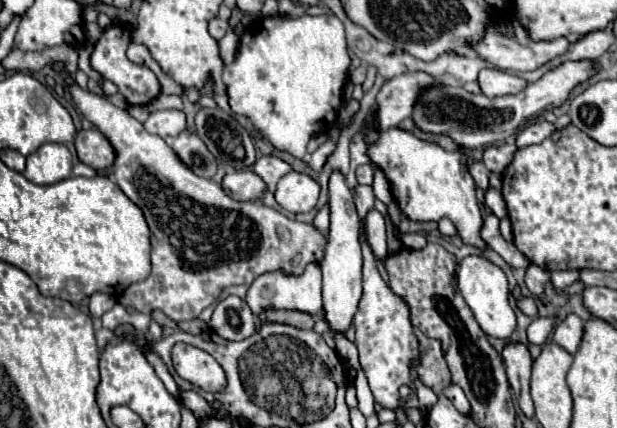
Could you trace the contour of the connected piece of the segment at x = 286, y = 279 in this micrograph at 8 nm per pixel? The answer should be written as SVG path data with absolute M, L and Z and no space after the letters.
M308 263L302 275L292 275L284 271L270 271L262 273L252 281L246 293L246 303L252 309L254 315L258 315L264 309L292 309L302 311L312 317L324 317L324 305L322 305L322 273L320 263Z

